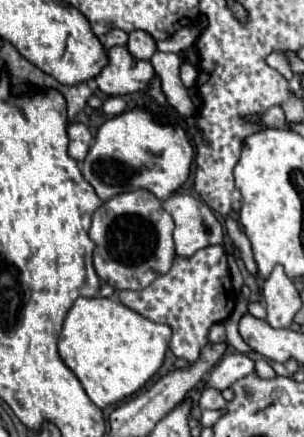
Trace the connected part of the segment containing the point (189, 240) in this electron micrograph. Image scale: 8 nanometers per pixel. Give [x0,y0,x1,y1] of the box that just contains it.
[162,192,224,256]

